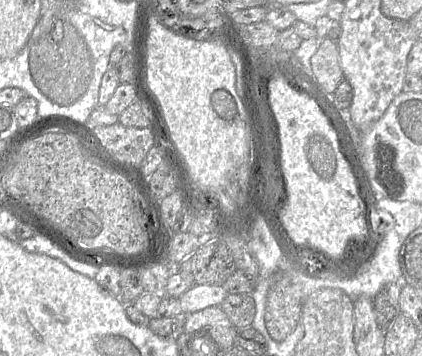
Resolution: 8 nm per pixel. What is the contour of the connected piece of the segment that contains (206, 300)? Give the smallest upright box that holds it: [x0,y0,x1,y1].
[179,285,228,315]

